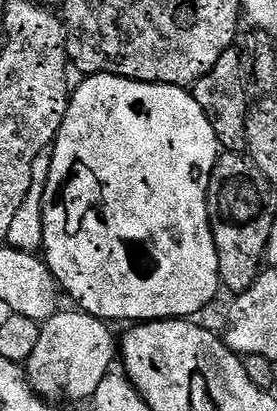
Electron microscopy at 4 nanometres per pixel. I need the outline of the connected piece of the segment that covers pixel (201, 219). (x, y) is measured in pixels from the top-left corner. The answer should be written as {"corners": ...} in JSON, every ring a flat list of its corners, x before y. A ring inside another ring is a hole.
{"corners":[[89,75,83,80,84,84,80,88,71,92,68,100,68,112,60,126,60,132,56,135,56,141,50,148,49,158,49,175,46,181,44,191,44,203,42,209,42,221,44,222,44,244,42,248,43,258,46,260,48,267,52,270,52,275,56,279,57,284,73,299,75,306,105,321,113,321,112,319,132,319,128,321,151,321,154,319,192,319,196,317,203,307,208,307,212,303,212,298,219,291,222,291,220,282,220,270,218,269,218,249,214,245,214,237,208,229,208,174,210,169,215,166,217,159,222,154,222,148,218,137,214,137,214,125,210,125,210,121,206,117,206,113,202,109,202,105,198,105,198,101,192,96,191,90,183,87,172,87,169,83,139,83,133,79,123,79,117,75]]}

